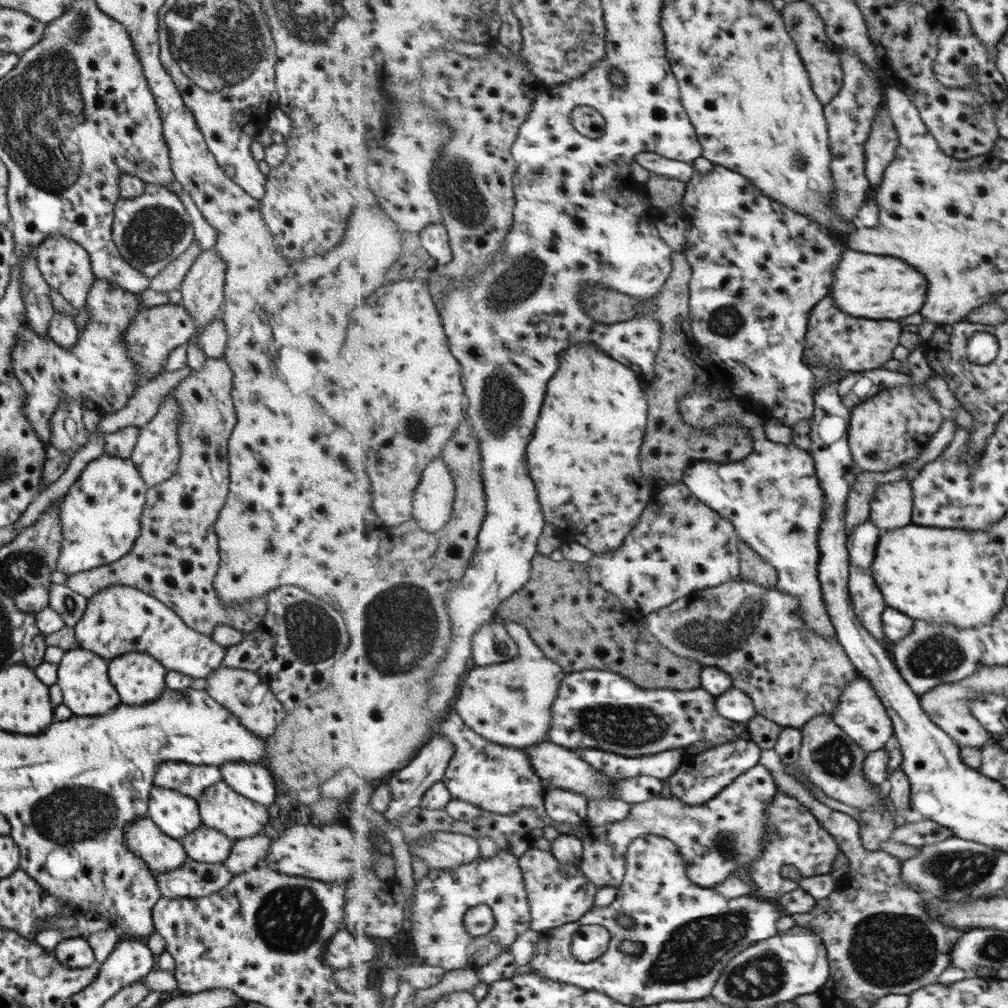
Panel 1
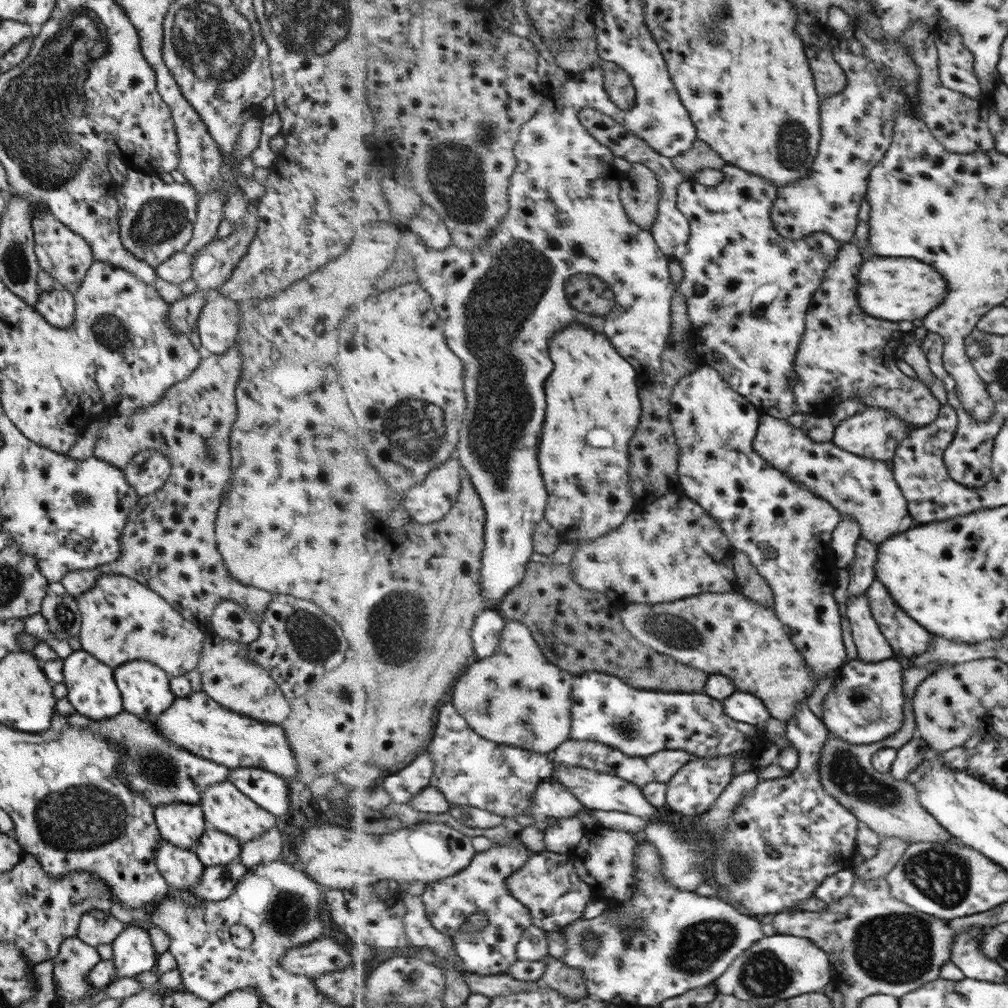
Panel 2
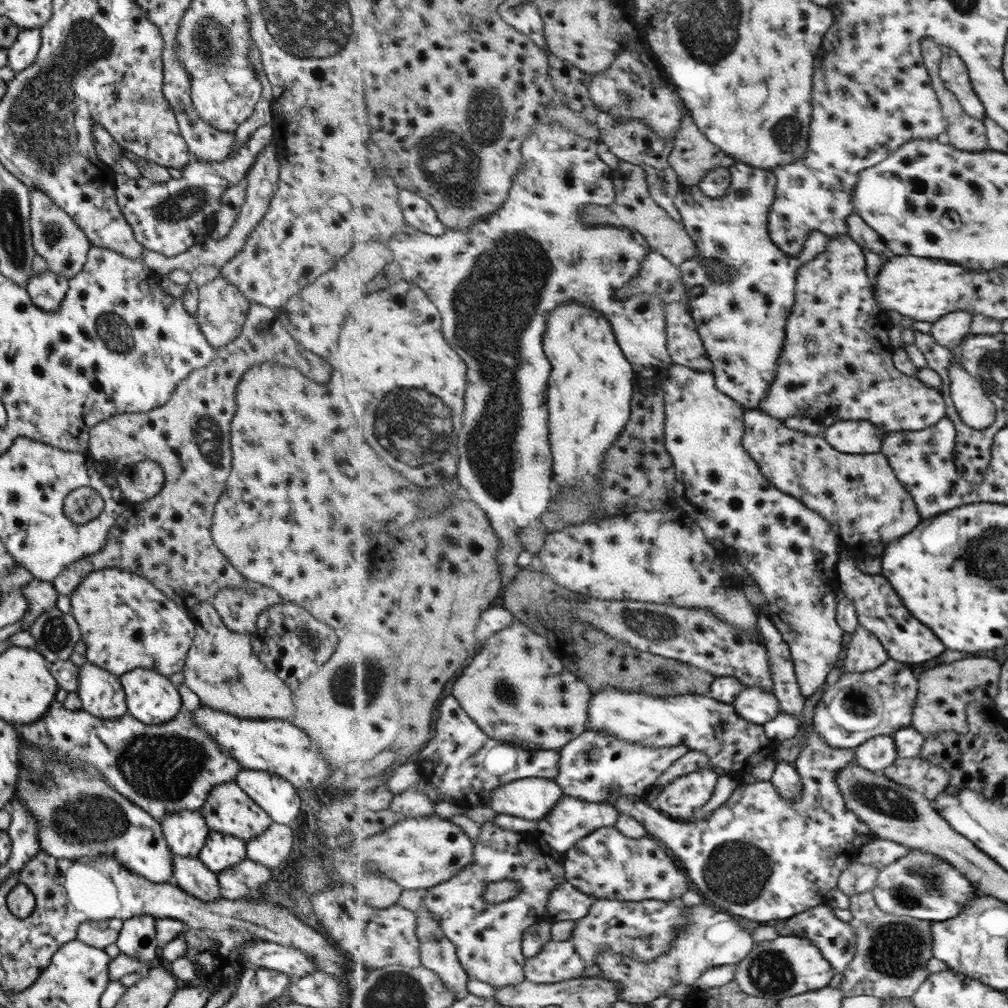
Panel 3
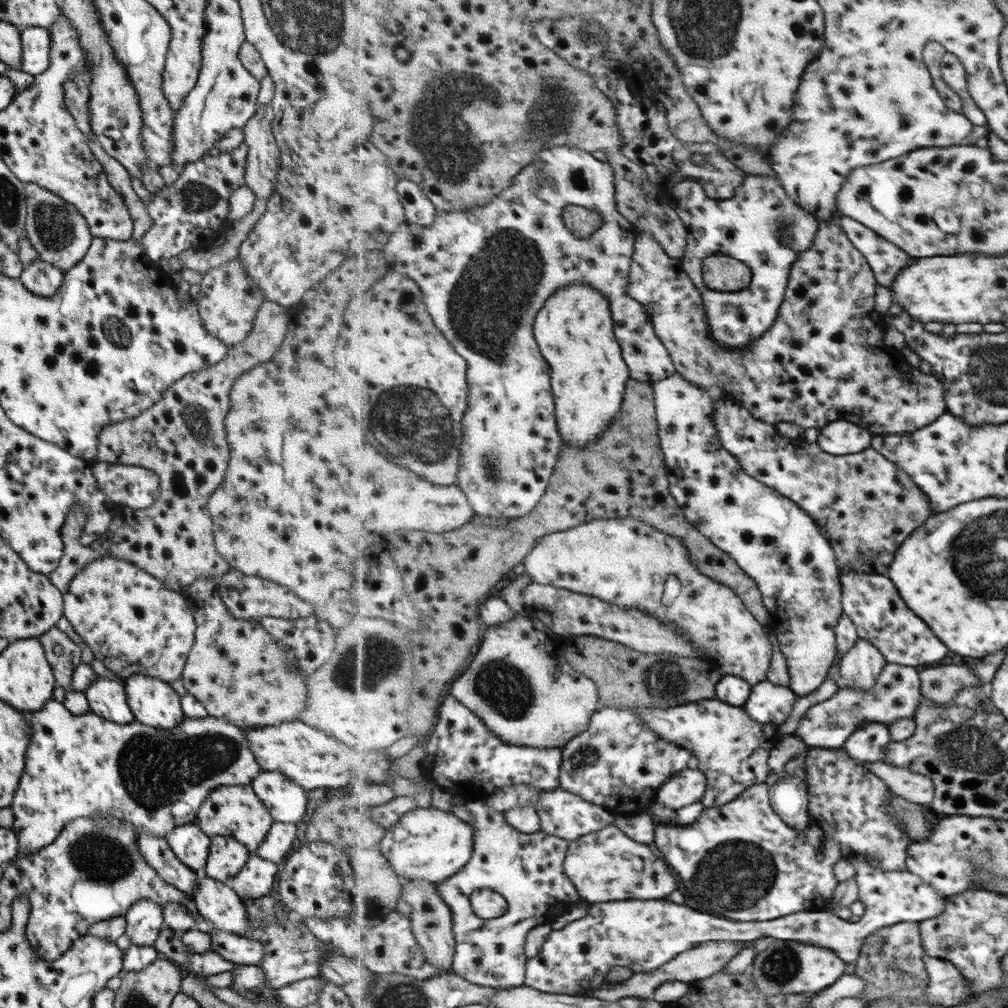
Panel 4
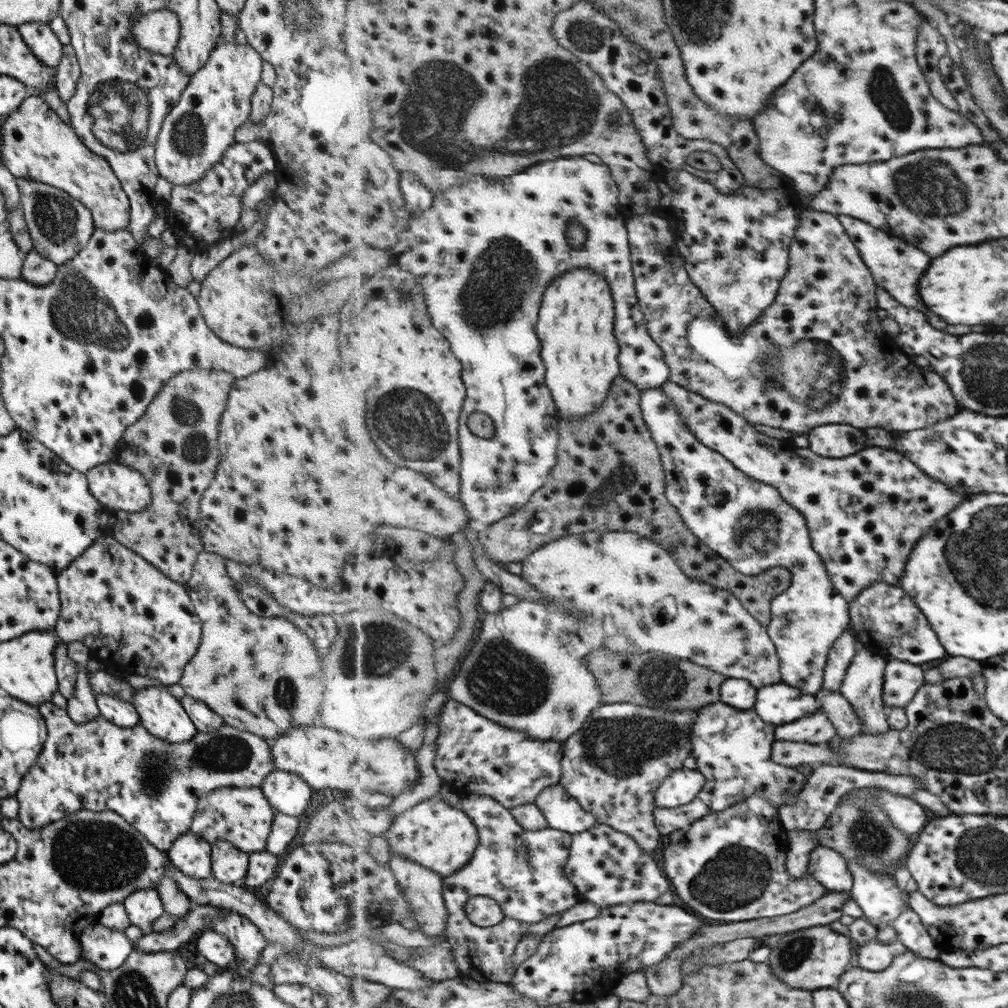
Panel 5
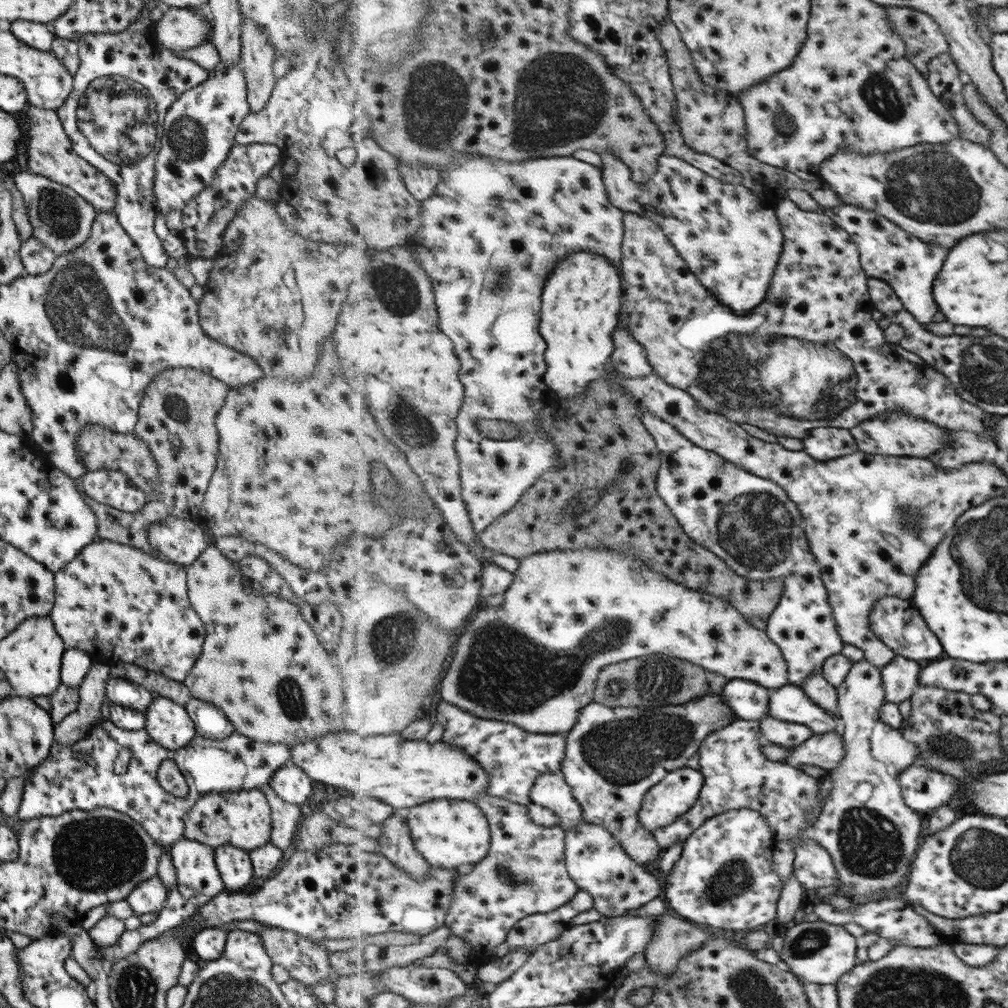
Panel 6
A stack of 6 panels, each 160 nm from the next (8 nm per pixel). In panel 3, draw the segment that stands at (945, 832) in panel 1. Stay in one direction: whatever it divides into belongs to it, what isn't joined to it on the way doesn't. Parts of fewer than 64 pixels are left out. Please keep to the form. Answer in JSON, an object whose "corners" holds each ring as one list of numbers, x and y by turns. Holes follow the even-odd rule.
{"corners":[[858,860,851,861,840,876,838,888,849,897,870,892,876,885,881,870,883,868,878,868,874,864,863,864]]}

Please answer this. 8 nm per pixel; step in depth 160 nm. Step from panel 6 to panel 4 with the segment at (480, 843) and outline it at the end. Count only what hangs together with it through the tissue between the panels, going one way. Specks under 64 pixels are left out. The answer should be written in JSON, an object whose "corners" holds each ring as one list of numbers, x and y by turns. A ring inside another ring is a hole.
{"corners":[[417,807,389,827,379,845,402,880,440,884,470,862,474,855,474,826,457,818,452,811]]}

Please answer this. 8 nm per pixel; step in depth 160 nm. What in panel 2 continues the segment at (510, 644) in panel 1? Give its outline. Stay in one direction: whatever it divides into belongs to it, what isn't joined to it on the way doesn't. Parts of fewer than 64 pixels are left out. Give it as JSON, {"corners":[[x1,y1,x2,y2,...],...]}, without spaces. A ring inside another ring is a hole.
{"corners":[[496,608,483,611,475,621,472,639,475,643,475,659,486,659,497,652,507,619]]}

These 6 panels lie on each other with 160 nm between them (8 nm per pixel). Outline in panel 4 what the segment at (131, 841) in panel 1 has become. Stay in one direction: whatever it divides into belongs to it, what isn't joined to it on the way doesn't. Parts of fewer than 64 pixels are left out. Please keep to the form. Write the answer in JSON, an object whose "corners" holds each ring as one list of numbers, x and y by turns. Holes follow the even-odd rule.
{"corners":[[192,870,196,876,197,884,192,896,192,902,196,911,209,923,213,929,217,931,227,932,234,935,241,935,247,931,248,916,243,904,243,900,239,898,233,889,226,882,213,880,201,871]]}

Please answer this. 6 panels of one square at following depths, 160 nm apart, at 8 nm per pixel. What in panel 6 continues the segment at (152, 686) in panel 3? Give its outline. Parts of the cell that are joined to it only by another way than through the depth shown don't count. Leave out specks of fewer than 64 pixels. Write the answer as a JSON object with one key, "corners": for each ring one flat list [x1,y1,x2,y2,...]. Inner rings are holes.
{"corners":[[153,698,143,714,146,718,145,732,155,744,163,748,183,748,195,736,194,726,185,709,169,699]]}

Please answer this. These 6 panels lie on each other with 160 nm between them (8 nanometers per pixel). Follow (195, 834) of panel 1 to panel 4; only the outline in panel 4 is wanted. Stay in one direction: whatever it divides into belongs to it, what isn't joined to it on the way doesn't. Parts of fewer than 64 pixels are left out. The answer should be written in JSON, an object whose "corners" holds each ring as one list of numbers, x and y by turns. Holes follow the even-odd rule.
{"corners":[[212,836,203,873,219,882,228,880,243,868,251,853,236,840,225,836]]}

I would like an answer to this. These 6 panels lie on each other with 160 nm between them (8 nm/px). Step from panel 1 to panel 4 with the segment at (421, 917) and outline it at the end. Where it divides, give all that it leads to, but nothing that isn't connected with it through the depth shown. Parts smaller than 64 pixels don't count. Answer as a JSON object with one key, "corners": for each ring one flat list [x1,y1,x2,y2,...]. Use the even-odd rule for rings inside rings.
{"corners":[[482,800,466,801,466,810,472,815,474,826,474,855,469,863,450,879,438,885,443,900,454,912,454,933,456,938,456,954,453,972,463,976,473,984,498,989,512,989,526,984,526,941,529,932,539,925,551,925,558,917,565,914,581,901,577,887,565,869,570,841,543,830,535,834,525,834,509,824,506,813,499,812],[490,888,501,893,508,902,508,913,502,917,485,920,476,916,471,906,470,896,475,891]]}

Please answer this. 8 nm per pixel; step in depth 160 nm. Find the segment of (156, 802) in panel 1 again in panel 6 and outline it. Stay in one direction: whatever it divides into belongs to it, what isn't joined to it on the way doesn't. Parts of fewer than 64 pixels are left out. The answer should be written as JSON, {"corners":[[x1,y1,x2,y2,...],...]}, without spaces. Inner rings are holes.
{"corners":[[182,837,170,845,169,852,167,853,169,853,172,865,175,869,175,882,178,888,184,892,183,899,175,900,173,894,171,894,171,900,167,898,166,903,157,913,157,917,153,922,141,925,137,930,125,930,125,932,119,936,119,940,117,940,113,946,109,946,109,948,96,948,96,944,94,943,93,949,95,949,95,955,97,955,97,959,103,962,106,967,111,967,111,964,131,955,131,952,135,952,145,940,157,938,157,936,163,932,177,927,182,920,186,920,186,918,192,916,194,912,198,911,200,906,203,906,216,896,216,894,224,890,224,884,214,863,212,847]]}

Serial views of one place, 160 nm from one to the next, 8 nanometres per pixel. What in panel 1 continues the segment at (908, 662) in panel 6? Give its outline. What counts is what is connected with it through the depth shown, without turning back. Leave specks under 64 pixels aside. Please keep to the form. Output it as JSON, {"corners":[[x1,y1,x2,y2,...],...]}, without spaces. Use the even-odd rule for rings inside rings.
{"corners":[[863,676,849,683,838,700,838,708,832,714,833,720,839,727,859,746,862,746,868,754,883,749,883,746,895,737,894,720,887,710,882,697,878,695,874,685]]}

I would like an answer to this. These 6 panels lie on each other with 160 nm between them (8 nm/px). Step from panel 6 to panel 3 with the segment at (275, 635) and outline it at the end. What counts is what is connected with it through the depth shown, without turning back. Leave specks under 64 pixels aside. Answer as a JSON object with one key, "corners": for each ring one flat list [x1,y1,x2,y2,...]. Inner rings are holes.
{"corners":[[211,600,204,603,195,603,189,617,194,621,194,635,182,666,182,683,198,696,200,704,239,718,289,720,295,711,295,706,291,699,293,692,252,651,252,646,250,645,252,634,241,634,229,630,212,607]]}

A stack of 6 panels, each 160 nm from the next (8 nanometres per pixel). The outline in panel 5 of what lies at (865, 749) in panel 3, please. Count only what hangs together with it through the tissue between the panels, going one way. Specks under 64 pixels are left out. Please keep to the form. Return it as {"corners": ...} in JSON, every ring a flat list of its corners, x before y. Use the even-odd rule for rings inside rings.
{"corners":[[822,688,816,695,820,700,820,708,829,717,829,720,835,724,837,736,841,739,850,739,851,737,867,735,865,727,861,724,852,704,845,698,841,691,832,691]]}

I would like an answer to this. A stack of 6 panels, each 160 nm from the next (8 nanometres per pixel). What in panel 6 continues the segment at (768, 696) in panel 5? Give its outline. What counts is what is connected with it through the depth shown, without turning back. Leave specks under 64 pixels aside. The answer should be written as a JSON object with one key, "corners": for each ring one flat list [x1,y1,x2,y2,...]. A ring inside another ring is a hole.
{"corners":[[787,685,773,689,770,698,770,707,767,714,779,720,805,724,815,735,831,732,841,732,840,722,829,711,821,708,804,691,803,686]]}

